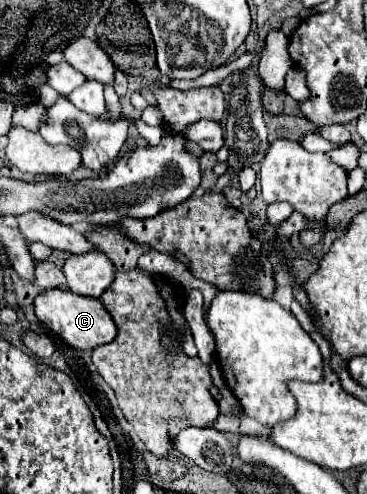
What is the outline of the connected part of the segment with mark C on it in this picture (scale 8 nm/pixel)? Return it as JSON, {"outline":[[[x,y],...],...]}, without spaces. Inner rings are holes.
{"outline":[[[51,289],[35,297],[35,315],[41,323],[45,323],[55,335],[59,335],[63,341],[67,341],[75,349],[95,349],[99,345],[111,343],[117,337],[117,327],[109,315],[109,311],[103,307],[99,299],[89,299],[83,295],[75,295],[71,291]]]}

